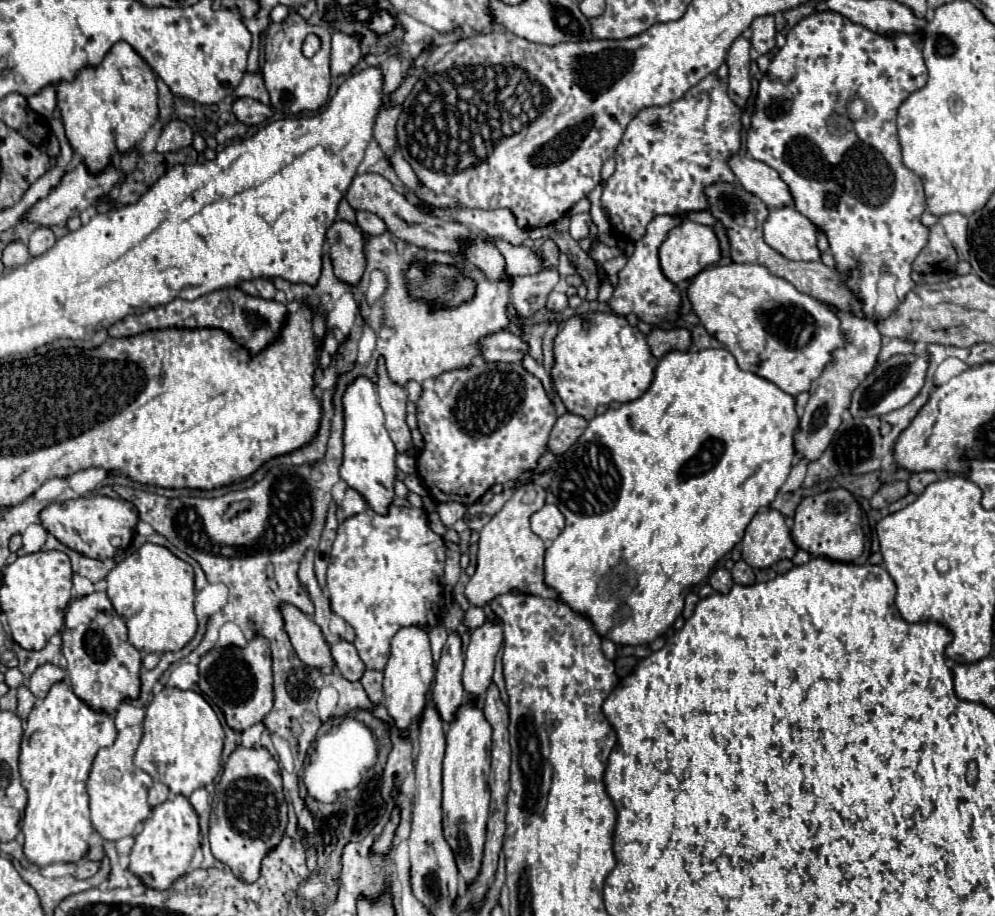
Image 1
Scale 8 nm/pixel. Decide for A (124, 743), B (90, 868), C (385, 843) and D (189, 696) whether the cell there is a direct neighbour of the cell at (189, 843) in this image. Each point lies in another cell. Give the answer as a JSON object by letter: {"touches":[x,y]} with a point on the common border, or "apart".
{"A":{"touches":[148,816]},"B":"apart","C":"apart","D":{"touches":[179,794]}}

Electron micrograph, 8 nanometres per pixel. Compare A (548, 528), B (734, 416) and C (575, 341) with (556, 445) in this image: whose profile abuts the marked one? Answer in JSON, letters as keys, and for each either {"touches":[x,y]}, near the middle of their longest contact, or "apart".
{"A":"apart","B":{"touches":[577,439]},"C":{"touches":[578,415]}}

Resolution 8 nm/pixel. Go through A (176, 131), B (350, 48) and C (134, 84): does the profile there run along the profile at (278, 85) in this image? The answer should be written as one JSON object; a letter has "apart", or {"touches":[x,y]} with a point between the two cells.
{"A":"apart","B":{"touches":[329,56]},"C":"apart"}

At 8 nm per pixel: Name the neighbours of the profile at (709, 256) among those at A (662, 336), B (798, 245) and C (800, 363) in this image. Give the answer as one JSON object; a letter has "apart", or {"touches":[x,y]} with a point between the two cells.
{"A":"apart","B":"apart","C":{"touches":[702,270]}}

